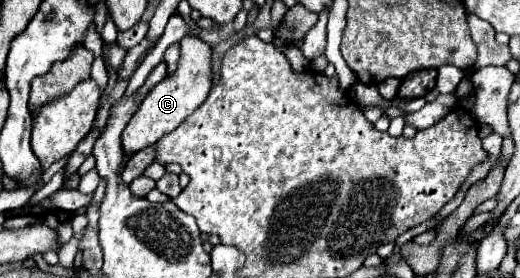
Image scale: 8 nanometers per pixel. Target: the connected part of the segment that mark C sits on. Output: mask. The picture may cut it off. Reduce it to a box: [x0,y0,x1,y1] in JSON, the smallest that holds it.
[121,37,213,155]

